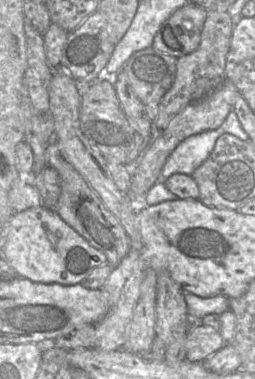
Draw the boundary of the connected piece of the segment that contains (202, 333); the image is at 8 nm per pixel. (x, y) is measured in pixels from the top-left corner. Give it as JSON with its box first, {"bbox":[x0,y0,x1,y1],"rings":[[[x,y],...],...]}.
{"bbox":[185,324,226,362],"rings":[[[199,324],[193,325],[185,336],[185,360],[202,362],[226,345],[219,331]]]}

